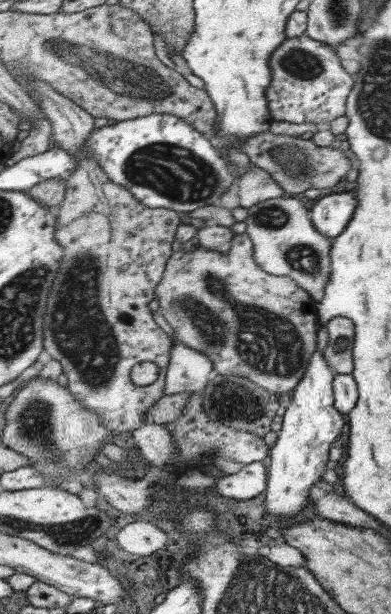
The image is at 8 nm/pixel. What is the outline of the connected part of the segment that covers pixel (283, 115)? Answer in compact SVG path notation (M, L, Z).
M307 35L288 37L271 55L271 68L273 85L267 94L272 116L277 122L328 126L334 119L346 115L348 99L356 84L355 76L347 73L337 50L327 42L317 41Z

